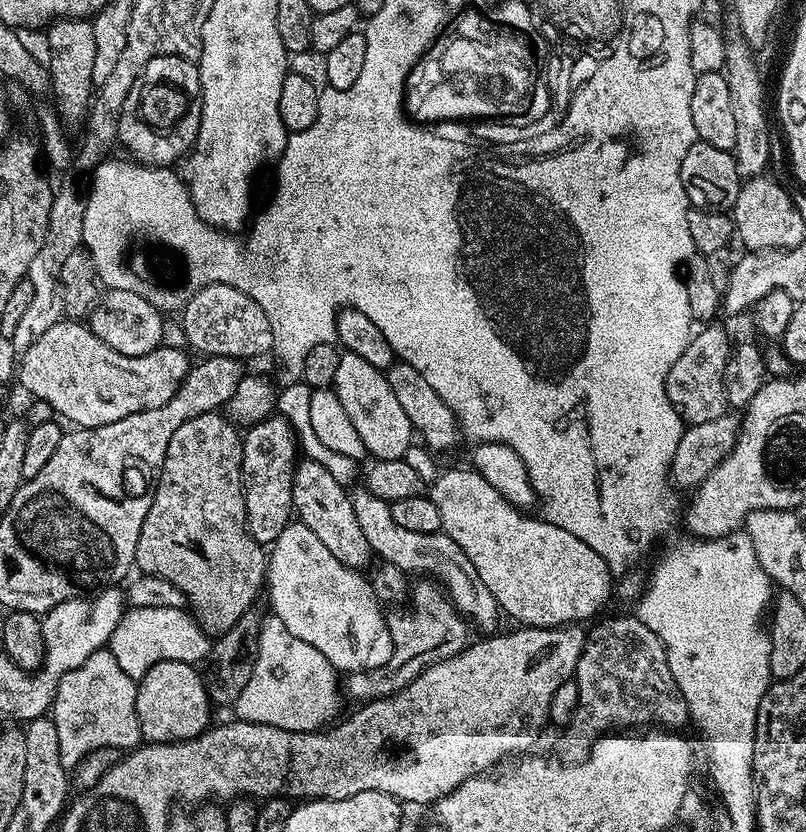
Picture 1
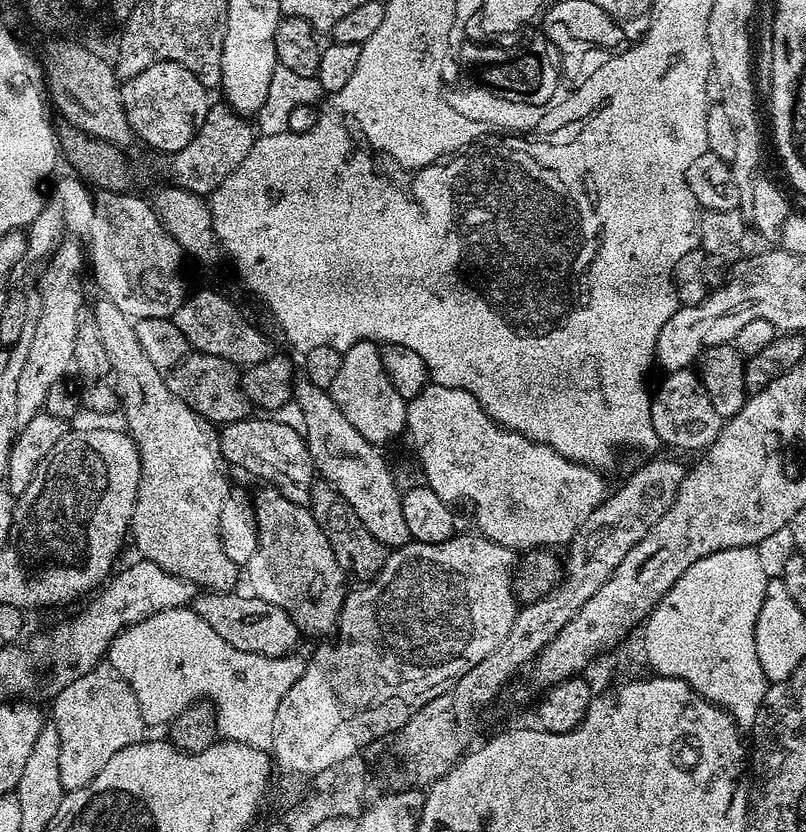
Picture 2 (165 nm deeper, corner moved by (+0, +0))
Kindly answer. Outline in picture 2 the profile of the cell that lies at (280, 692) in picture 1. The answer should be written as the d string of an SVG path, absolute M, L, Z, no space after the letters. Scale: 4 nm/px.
M191 607L162 610L134 626L130 626L108 647L107 663L112 665L124 681L134 690L142 710L145 725L167 726L177 720L197 702L207 702L216 714L216 730L223 739L242 742L246 746L267 749L276 731L278 705L286 698L286 690L298 682L304 673L305 657L291 654L268 657L258 653L243 653L223 641L210 623L197 619Z

